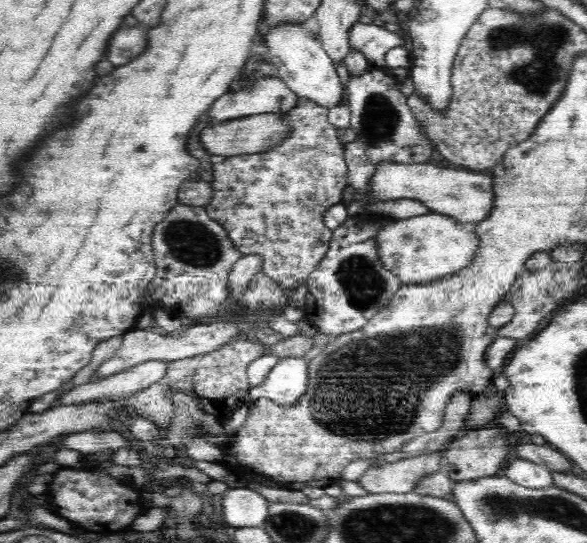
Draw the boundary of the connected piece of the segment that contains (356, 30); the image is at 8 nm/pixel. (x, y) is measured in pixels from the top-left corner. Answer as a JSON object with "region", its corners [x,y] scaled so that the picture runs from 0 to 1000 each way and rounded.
{"region":[[[601,42],[595,53],[595,90],[612,92],[625,103],[627,116],[642,125],[656,125],[659,94],[687,87],[690,76],[678,61],[659,55],[654,46],[639,42]]]}

